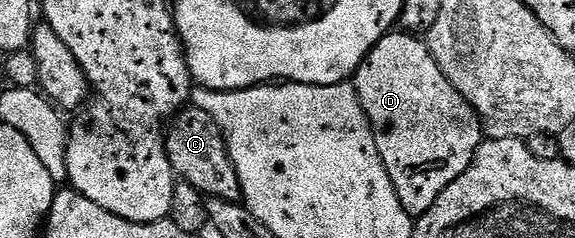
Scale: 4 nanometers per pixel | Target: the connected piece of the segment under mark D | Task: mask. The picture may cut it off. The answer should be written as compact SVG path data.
M389 31L370 50L364 62L356 68L354 84L362 111L366 111L372 124L390 183L394 183L394 191L404 210L415 219L430 211L430 207L434 207L434 199L438 199L438 195L442 195L442 191L446 191L446 187L450 187L450 183L454 183L454 179L470 167L486 134L480 127L480 116L472 110L470 103L466 103L466 99L462 99L462 95L458 95L450 79L442 75L427 44L407 31L396 32Z

